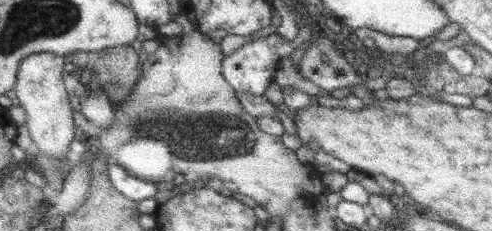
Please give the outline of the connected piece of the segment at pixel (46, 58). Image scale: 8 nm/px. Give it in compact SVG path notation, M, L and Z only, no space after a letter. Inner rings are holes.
M41 52L27 56L20 68L18 88L16 89L20 105L28 115L26 129L28 129L39 150L46 152L55 160L68 160L71 142L82 137L77 122L75 122L74 98L65 84L65 66L69 60L53 52Z

